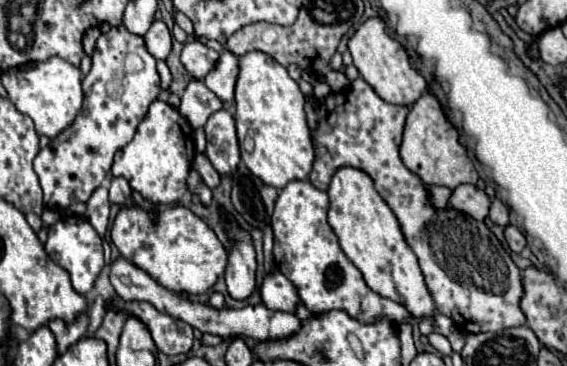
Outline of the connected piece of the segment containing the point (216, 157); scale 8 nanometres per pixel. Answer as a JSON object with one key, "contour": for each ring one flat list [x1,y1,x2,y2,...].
{"contour":[[222,109,206,121,206,155,220,175,232,175,240,165,240,147,234,117]]}

